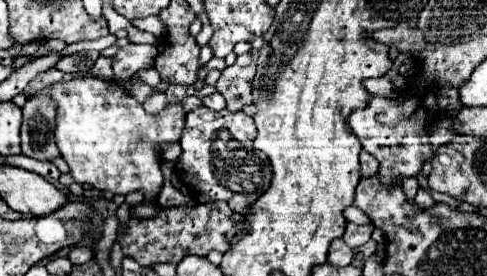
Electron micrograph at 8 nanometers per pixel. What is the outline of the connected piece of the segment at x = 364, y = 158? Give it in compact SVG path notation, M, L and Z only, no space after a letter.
M362 150L360 152L360 166L362 166L362 176L364 178L368 178L368 176L374 176L376 172L378 172L378 162L376 162L376 158L372 158L366 150Z

